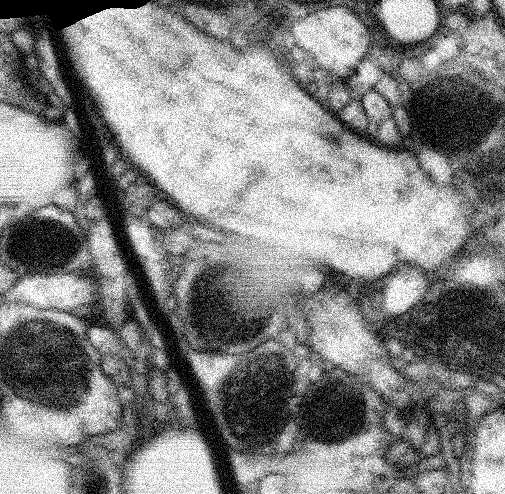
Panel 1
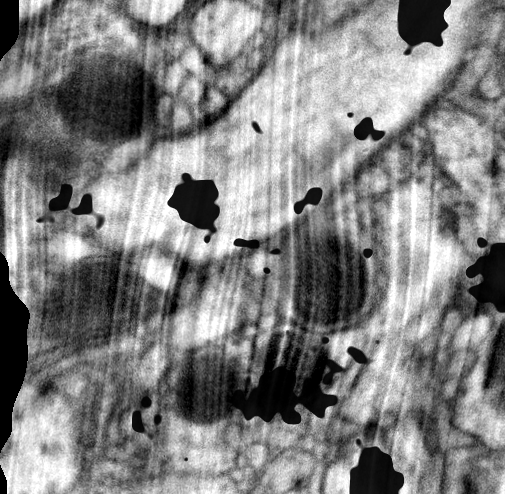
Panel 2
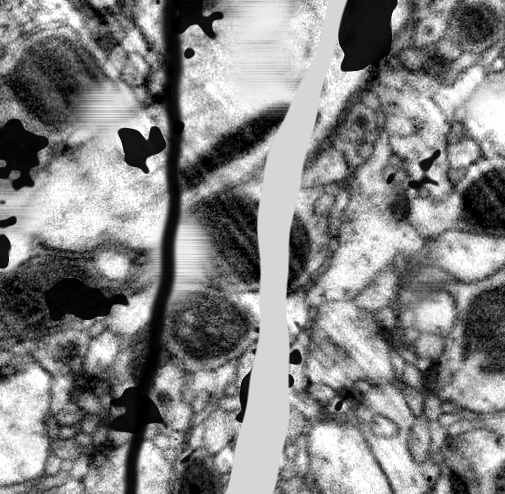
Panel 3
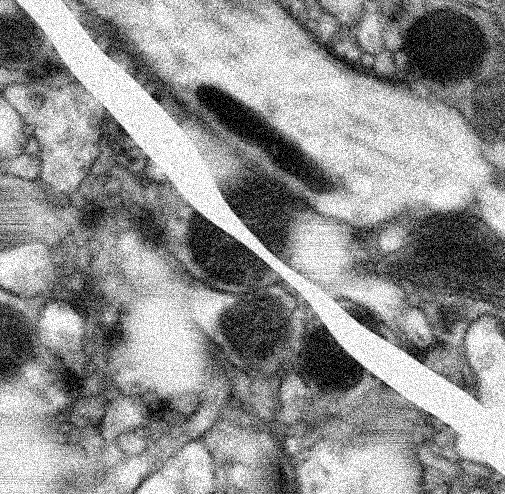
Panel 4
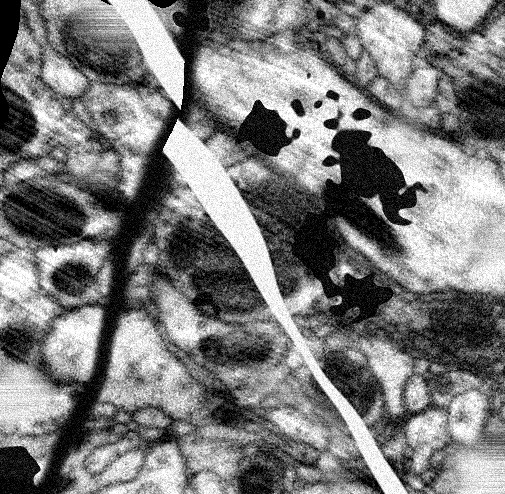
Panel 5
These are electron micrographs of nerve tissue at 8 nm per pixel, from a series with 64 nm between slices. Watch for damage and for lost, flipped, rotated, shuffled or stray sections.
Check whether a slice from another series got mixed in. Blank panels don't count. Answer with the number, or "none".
none

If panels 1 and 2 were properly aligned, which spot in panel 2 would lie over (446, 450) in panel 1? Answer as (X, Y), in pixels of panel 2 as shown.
(99, 438)

